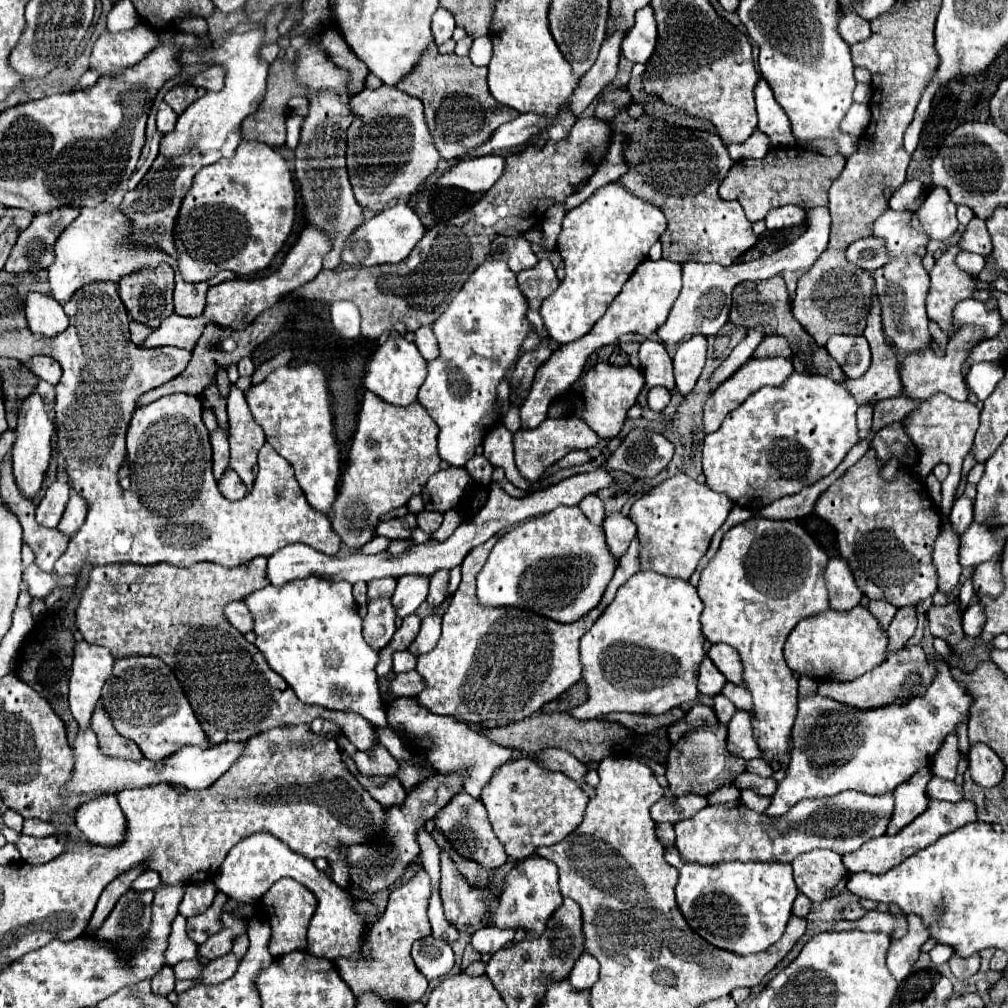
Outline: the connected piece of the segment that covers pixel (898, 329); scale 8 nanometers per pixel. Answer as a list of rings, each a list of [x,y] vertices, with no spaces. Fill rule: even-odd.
[[[888,209],[880,219],[876,219],[872,227],[872,235],[882,237],[886,241],[886,249],[892,255],[892,261],[876,269],[872,273],[876,281],[876,295],[880,299],[882,307],[882,327],[884,337],[892,345],[898,345],[904,353],[922,353],[926,349],[932,349],[932,337],[928,331],[928,315],[926,315],[926,295],[930,287],[928,271],[922,267],[922,259],[916,255],[918,247],[926,247],[928,235],[924,233],[924,227],[920,225],[916,213],[898,213]]]

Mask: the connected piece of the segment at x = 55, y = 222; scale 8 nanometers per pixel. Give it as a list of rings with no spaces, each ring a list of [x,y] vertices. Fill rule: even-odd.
[[[60,207],[50,213],[36,215],[28,229],[24,229],[12,247],[4,265],[8,273],[28,273],[48,269],[54,261],[54,241],[78,217],[80,209]]]

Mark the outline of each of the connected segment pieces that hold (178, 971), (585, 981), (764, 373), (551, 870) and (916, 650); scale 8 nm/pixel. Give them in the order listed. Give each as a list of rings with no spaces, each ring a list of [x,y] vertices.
[[[180,961],[178,965],[174,965],[172,967],[172,971],[174,971],[174,977],[180,981],[180,979],[194,979],[194,977],[198,977],[200,973],[202,973],[202,963],[200,961]]]
[[[582,951],[568,979],[574,989],[590,989],[598,981],[598,961],[588,951]]]
[[[770,357],[770,359],[750,359],[746,365],[742,365],[738,369],[738,373],[734,373],[734,377],[730,377],[730,381],[724,381],[722,385],[718,385],[718,389],[714,393],[710,393],[704,401],[704,409],[702,409],[702,421],[704,421],[704,429],[706,433],[714,433],[722,421],[726,419],[728,413],[732,413],[738,405],[742,405],[746,401],[748,395],[752,395],[754,391],[758,391],[764,385],[782,385],[784,379],[788,379],[788,375],[794,371],[792,363],[788,359],[782,357]]]
[[[532,855],[528,859],[522,859],[506,877],[504,877],[504,889],[500,893],[498,907],[494,913],[490,913],[490,925],[500,929],[524,929],[526,933],[532,933],[534,937],[540,937],[546,929],[548,917],[562,905],[562,895],[558,889],[558,869],[552,861],[542,859],[538,855]]]
[[[908,645],[902,647],[896,653],[890,653],[882,665],[878,665],[874,671],[866,673],[864,677],[858,677],[854,681],[828,681],[822,687],[818,687],[818,693],[824,697],[830,697],[834,701],[840,701],[844,705],[856,707],[856,709],[876,709],[890,705],[894,701],[906,701],[914,695],[920,695],[928,689],[928,683],[934,679],[934,667],[928,667],[926,653],[922,651],[920,645]]]

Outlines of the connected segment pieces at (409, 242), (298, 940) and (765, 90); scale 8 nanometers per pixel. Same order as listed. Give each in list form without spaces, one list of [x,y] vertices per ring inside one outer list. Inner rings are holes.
[[[396,203],[394,207],[384,209],[376,213],[372,219],[364,221],[364,225],[348,237],[344,253],[342,253],[342,261],[348,265],[362,265],[362,267],[374,267],[382,263],[400,263],[410,255],[410,251],[416,247],[422,235],[424,235],[424,227],[418,215],[408,205]]]
[[[280,879],[276,881],[268,893],[262,897],[262,903],[272,911],[272,941],[270,941],[270,953],[274,957],[286,955],[290,951],[304,951],[306,949],[306,931],[310,925],[310,919],[316,911],[316,897],[310,889],[306,889],[302,883],[294,879]]]
[[[760,77],[754,95],[756,95],[756,109],[758,109],[758,129],[770,137],[772,145],[794,145],[796,139],[792,135],[790,121],[786,113],[780,109],[780,105],[776,103],[768,81]]]

